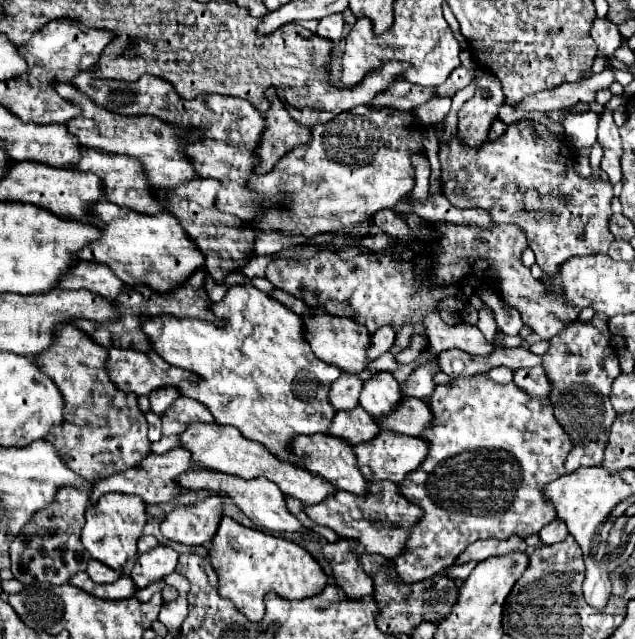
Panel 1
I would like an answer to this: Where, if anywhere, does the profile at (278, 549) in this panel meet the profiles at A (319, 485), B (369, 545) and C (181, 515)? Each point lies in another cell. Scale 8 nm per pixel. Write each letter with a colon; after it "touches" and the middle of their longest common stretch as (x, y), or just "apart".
A: apart
B: apart
C: touches (216, 530)

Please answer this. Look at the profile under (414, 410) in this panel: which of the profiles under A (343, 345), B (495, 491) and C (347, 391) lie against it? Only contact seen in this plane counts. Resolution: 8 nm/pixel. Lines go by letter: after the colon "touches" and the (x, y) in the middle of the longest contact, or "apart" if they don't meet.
A: apart
B: touches (433, 417)
C: apart

